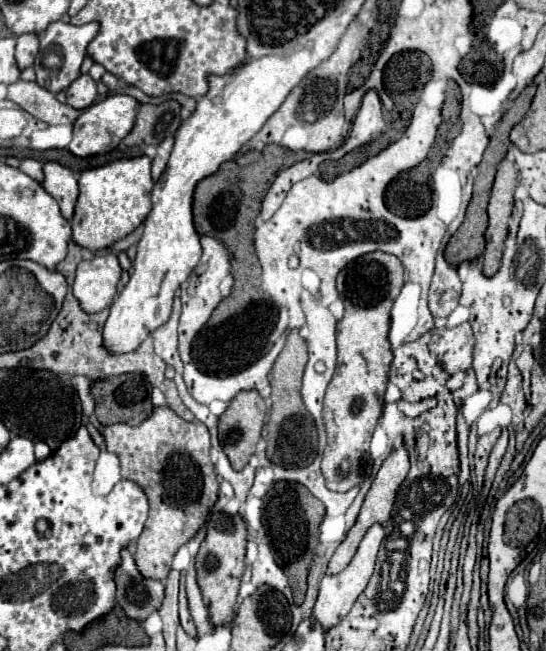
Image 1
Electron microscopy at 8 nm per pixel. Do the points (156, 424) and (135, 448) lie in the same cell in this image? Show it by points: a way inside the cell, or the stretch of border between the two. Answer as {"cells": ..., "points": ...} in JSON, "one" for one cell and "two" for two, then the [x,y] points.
{"cells":"one","points":[[132,446]]}

